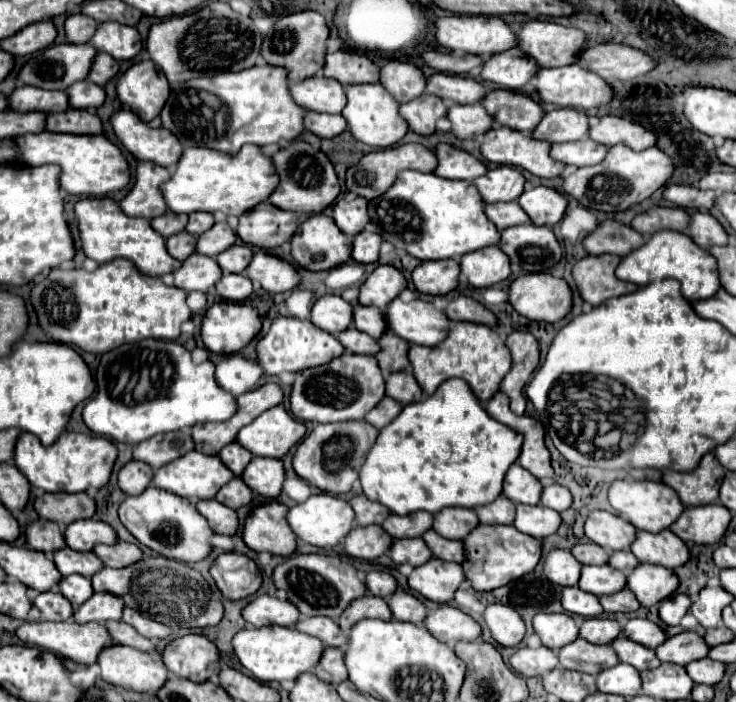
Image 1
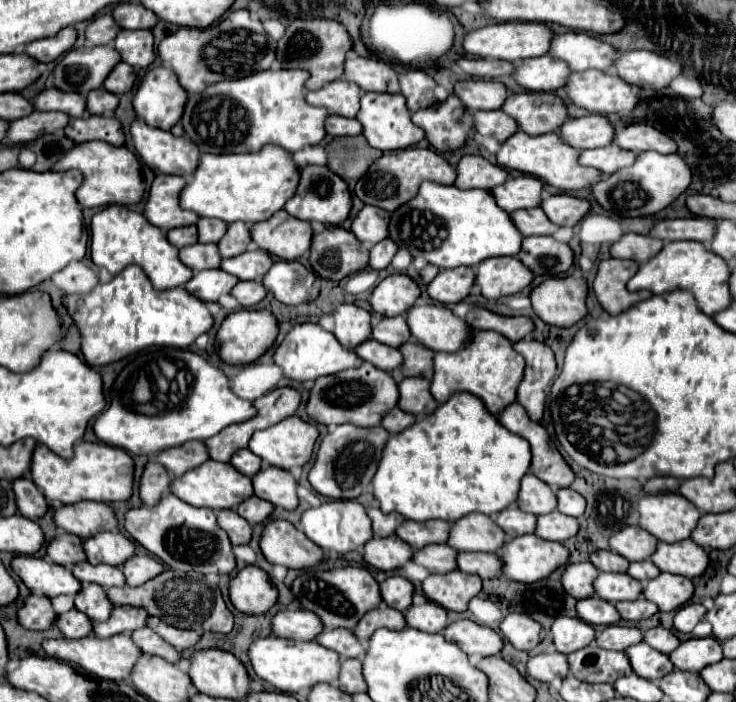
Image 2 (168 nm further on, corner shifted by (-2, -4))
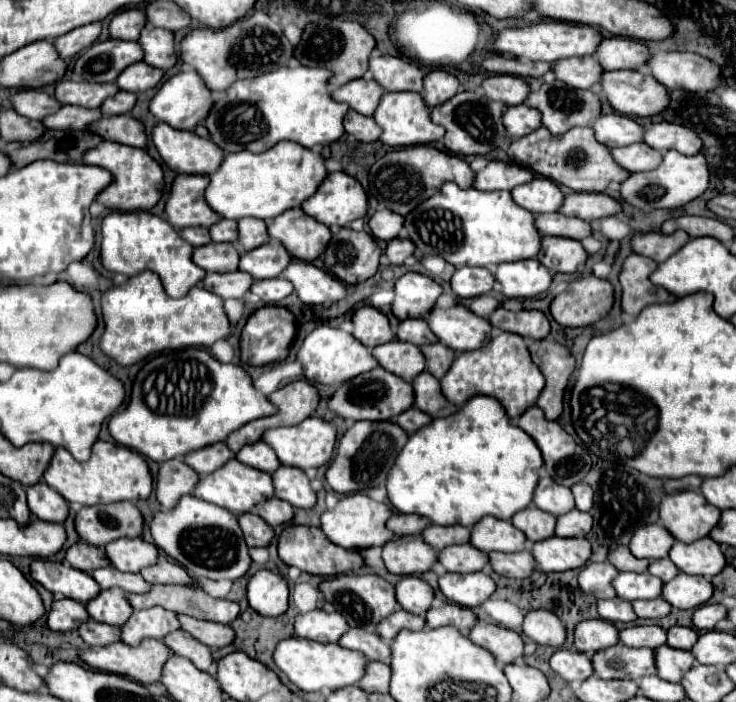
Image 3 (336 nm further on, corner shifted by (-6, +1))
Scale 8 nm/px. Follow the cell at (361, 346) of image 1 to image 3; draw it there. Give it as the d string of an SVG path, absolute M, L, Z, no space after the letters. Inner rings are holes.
M400 339L374 347L372 355L380 363L380 367L400 375L402 379L414 379L418 373L424 371L426 365L426 359L416 345L404 343Z

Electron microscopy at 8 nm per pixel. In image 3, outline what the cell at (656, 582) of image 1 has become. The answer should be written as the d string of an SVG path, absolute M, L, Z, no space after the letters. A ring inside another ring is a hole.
M680 571L672 581L664 583L662 597L674 609L696 609L712 597L712 583L706 577L692 577Z

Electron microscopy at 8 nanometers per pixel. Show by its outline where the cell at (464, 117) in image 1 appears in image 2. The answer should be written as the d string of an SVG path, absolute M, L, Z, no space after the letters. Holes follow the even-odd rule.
M502 110L476 112L474 122L476 122L476 132L478 134L494 136L500 142L504 142L504 138L510 138L518 130L516 122L512 122L512 118L508 118Z

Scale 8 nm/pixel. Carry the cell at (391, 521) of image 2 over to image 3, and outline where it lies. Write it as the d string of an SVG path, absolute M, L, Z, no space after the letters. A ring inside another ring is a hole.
M394 513L386 521L386 527L398 537L402 537L402 535L420 535L420 529L424 529L426 525L430 525L430 521L420 517L420 515L402 515L402 513Z

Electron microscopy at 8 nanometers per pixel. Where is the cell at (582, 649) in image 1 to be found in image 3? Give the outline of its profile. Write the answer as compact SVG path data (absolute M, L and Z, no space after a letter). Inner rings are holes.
M612 645L600 649L592 655L594 675L600 679L640 679L644 675L656 673L656 665L652 659L652 649L644 647L626 647Z

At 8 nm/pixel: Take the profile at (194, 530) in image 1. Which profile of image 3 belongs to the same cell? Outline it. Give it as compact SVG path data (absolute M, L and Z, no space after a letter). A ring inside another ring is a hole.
M184 495L174 509L156 511L150 521L150 533L166 555L178 561L190 573L196 573L202 579L238 579L250 567L248 545L244 543L242 531L238 527L236 515L228 509L204 503L194 495Z

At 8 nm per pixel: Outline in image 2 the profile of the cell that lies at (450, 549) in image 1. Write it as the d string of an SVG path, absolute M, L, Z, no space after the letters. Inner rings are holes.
M460 552L458 568L468 574L478 574L480 578L498 578L500 576L500 554L484 552Z

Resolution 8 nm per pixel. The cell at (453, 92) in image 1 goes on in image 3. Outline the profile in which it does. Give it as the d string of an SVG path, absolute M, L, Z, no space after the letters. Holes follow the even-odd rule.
M492 75L482 81L484 95L492 101L500 101L506 107L524 103L524 97L528 97L528 83L522 77L514 75Z

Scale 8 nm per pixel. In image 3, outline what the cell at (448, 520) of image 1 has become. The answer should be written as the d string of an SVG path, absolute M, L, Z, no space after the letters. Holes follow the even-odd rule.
M482 517L474 527L470 535L470 543L488 553L488 551L524 551L528 547L524 533L516 529L510 521L502 521L496 517Z

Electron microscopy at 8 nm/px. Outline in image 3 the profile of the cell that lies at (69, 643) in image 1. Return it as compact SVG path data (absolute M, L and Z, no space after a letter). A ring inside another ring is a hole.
M142 639L142 643L138 647L132 647L124 641L116 641L116 643L110 643L110 645L104 645L104 647L90 647L86 651L80 651L80 659L86 665L90 665L92 669L116 673L116 675L134 679L142 685L156 683L160 679L160 669L164 665L164 661L168 659L168 655L170 655L170 649L158 639Z

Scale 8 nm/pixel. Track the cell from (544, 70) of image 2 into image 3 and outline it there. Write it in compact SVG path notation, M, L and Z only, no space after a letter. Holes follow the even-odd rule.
M590 55L568 57L562 61L556 61L552 65L552 73L554 73L554 79L564 81L566 85L572 85L576 89L590 89L592 85L598 85L602 67Z

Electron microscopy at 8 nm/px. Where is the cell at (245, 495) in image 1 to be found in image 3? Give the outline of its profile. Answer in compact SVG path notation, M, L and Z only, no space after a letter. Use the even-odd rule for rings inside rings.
M268 499L268 501L260 501L258 505L252 507L252 513L260 515L268 525L276 527L276 525L284 525L284 523L290 523L292 515L294 515L294 507L288 505L286 501L282 499Z

